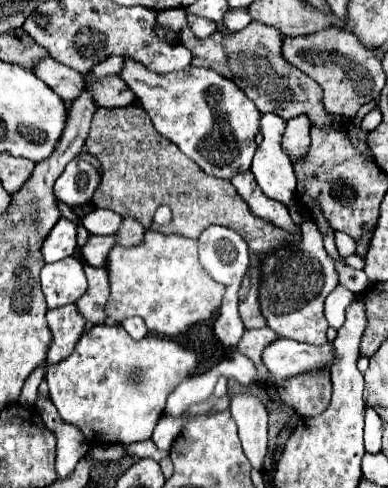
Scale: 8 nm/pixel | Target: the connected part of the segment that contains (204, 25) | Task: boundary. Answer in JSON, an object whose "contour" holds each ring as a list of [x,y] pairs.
{"contour":[[[188,16],[188,26],[192,28],[192,32],[196,36],[210,36],[218,28],[218,24],[214,20],[206,20],[200,16]]]}

